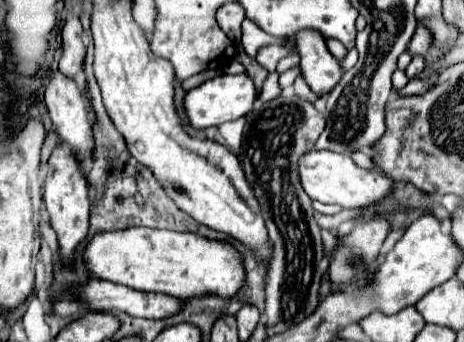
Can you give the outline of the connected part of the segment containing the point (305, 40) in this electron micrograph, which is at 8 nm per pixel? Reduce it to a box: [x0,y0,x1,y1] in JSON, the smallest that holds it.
[293,29,341,95]

